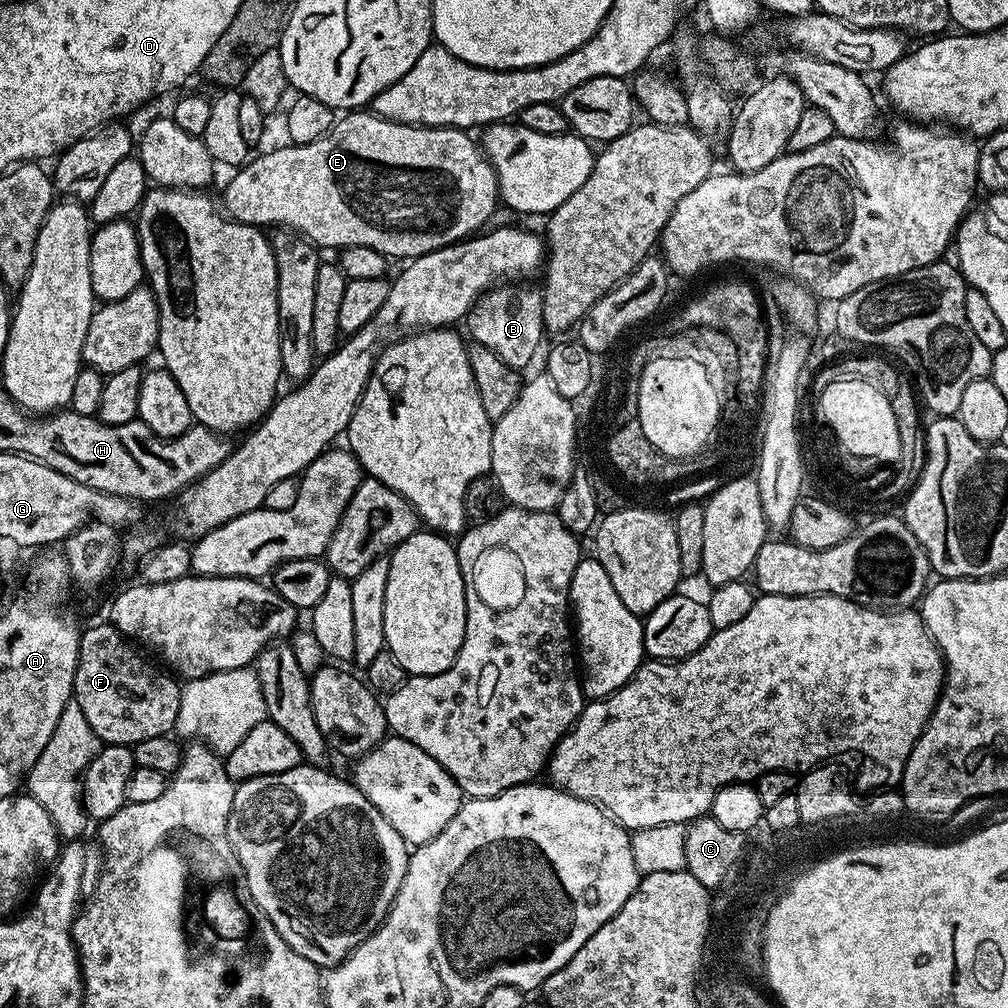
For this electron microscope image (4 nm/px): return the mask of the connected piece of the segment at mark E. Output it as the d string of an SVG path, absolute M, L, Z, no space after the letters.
M352 110L347 114L341 115L344 116L335 121L329 132L327 132L322 138L318 138L314 142L309 144L298 144L295 146L287 146L288 148L276 148L273 152L264 152L261 156L253 155L249 159L248 163L235 169L231 173L232 176L228 180L228 185L224 188L224 204L222 200L222 208L225 213L231 219L236 220L239 224L254 224L257 226L265 226L264 224L278 224L274 226L279 226L284 230L291 230L293 233L302 234L303 239L308 241L309 244L315 246L317 249L323 250L323 248L336 248L335 250L343 250L345 248L369 248L370 250L378 250L384 257L393 258L392 256L404 256L403 258L415 258L418 256L425 256L430 254L434 250L439 248L444 248L448 244L454 244L461 240L467 240L473 234L479 233L481 229L485 227L484 223L491 218L492 215L496 212L496 204L498 208L498 197L500 194L500 187L496 181L496 172L492 169L492 164L489 162L487 156L484 154L483 147L479 143L476 144L471 140L469 133L463 128L423 128L421 124L403 124L402 122L394 122L393 120L387 120L381 116L377 116L375 112L371 110Z

